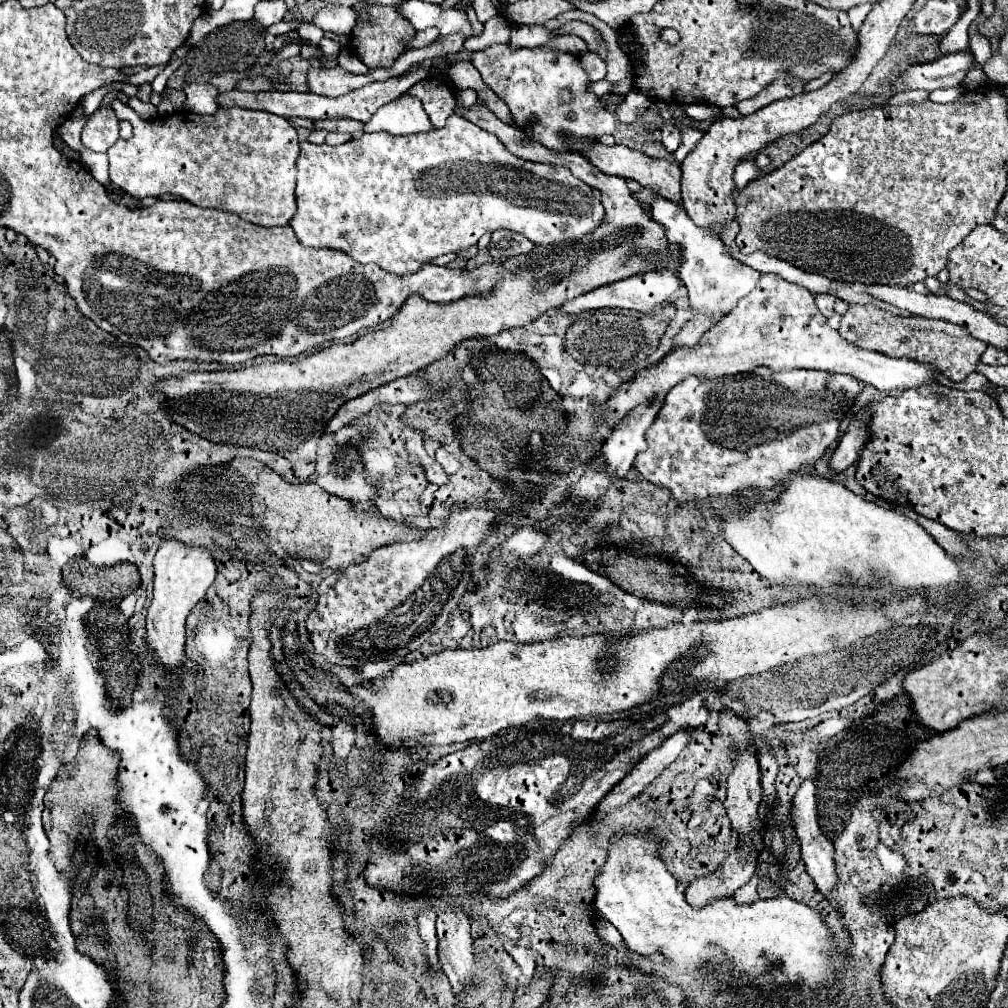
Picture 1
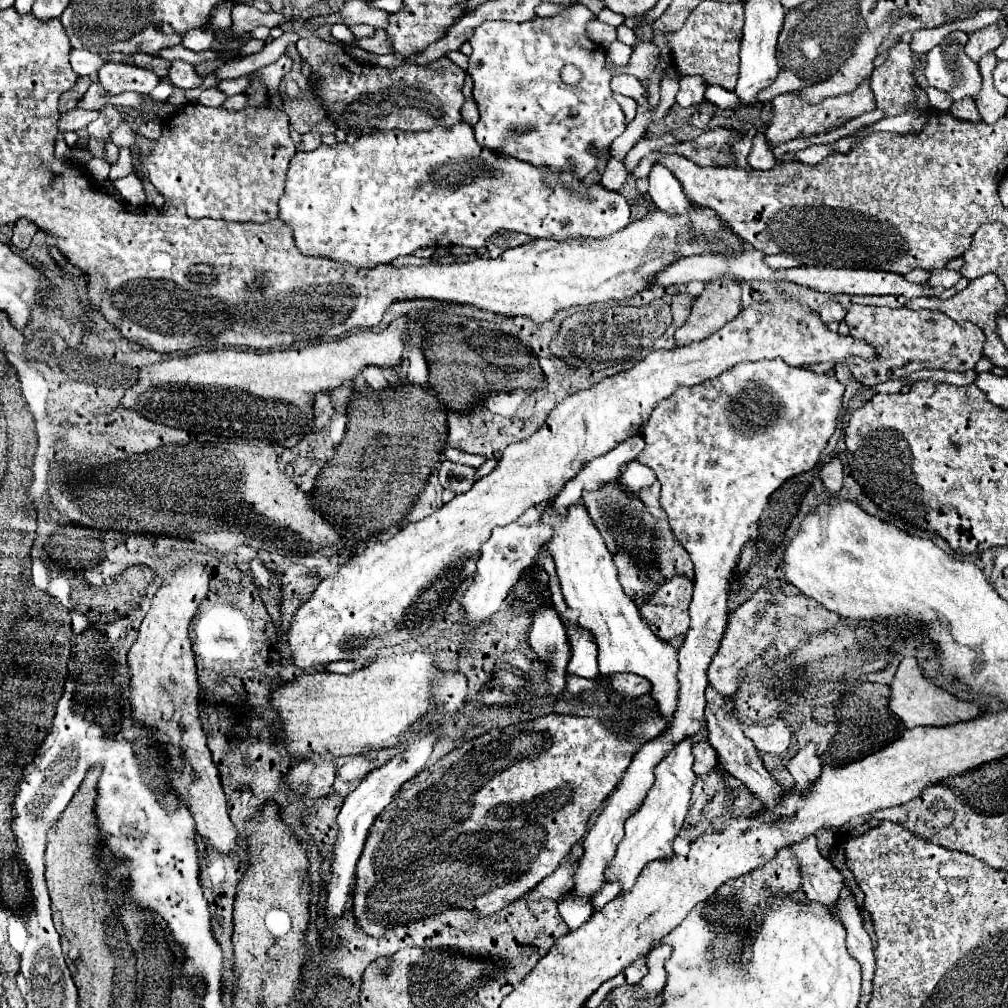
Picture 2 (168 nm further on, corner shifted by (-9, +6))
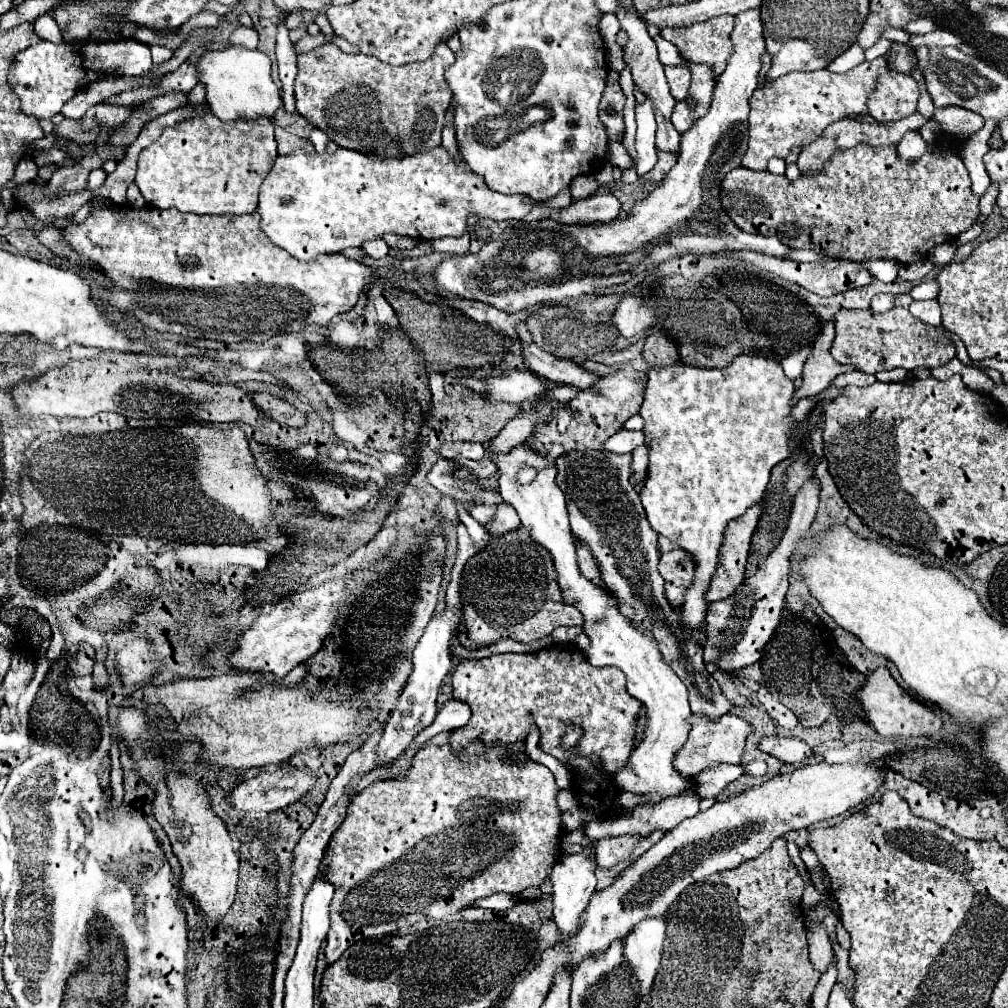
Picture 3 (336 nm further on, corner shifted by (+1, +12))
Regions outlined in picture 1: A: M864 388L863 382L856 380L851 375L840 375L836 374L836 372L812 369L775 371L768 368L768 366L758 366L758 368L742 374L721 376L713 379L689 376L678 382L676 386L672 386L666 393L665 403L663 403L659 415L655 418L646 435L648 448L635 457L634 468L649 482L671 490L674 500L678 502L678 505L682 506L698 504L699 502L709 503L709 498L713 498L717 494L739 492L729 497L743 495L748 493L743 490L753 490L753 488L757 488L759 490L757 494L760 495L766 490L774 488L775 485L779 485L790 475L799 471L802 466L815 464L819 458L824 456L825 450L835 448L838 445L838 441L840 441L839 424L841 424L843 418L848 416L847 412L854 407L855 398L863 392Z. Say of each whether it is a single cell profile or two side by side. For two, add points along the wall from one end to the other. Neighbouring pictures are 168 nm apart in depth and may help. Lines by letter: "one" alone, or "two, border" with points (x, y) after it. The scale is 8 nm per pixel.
A: one

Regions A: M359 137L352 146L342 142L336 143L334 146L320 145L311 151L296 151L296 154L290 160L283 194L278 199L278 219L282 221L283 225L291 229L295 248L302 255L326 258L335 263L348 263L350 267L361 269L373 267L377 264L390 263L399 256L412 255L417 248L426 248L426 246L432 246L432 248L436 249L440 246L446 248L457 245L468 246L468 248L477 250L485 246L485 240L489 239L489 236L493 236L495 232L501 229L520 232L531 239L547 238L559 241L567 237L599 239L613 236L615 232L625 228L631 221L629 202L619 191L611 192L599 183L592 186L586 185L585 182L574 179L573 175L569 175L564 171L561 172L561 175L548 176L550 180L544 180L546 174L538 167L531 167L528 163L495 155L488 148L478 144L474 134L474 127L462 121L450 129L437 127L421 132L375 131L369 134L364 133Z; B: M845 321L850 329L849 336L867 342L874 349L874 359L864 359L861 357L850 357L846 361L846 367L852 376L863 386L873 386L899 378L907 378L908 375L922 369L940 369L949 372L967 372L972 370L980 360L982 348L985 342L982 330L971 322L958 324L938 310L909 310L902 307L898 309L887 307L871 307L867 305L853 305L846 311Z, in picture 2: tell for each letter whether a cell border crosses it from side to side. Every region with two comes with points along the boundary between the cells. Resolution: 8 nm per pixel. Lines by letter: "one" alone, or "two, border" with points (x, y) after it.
A: one
B: one

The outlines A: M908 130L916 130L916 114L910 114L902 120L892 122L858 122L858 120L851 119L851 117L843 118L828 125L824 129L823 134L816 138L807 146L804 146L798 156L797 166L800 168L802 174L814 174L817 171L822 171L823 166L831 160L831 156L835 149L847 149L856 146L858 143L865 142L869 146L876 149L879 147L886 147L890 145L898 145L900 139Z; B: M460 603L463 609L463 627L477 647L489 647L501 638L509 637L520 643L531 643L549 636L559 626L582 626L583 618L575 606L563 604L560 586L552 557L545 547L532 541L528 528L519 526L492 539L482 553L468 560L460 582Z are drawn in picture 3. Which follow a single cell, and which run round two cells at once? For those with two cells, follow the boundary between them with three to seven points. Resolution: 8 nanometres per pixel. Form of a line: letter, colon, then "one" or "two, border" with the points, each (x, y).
A: one
B: one

